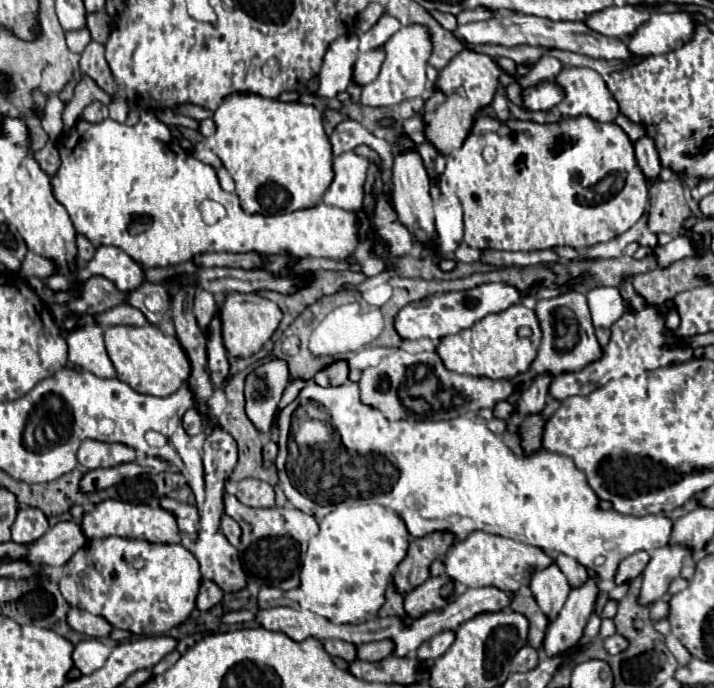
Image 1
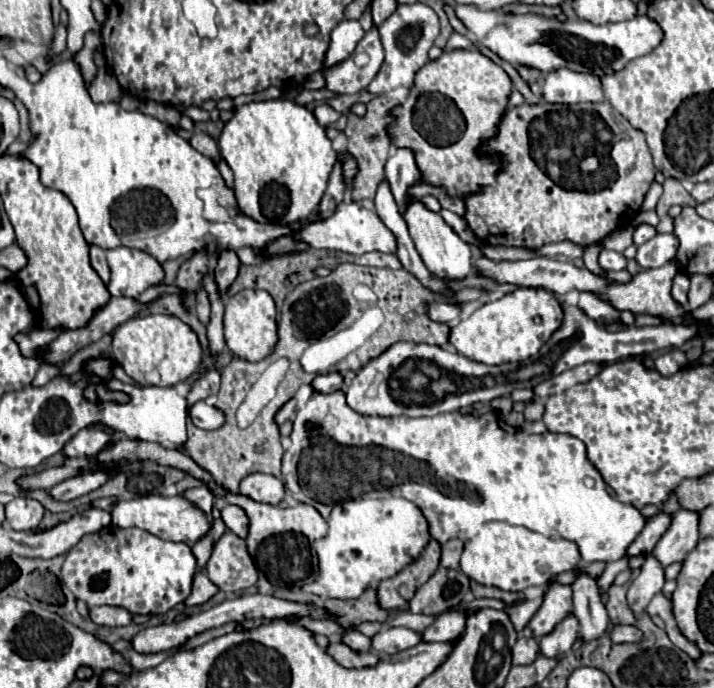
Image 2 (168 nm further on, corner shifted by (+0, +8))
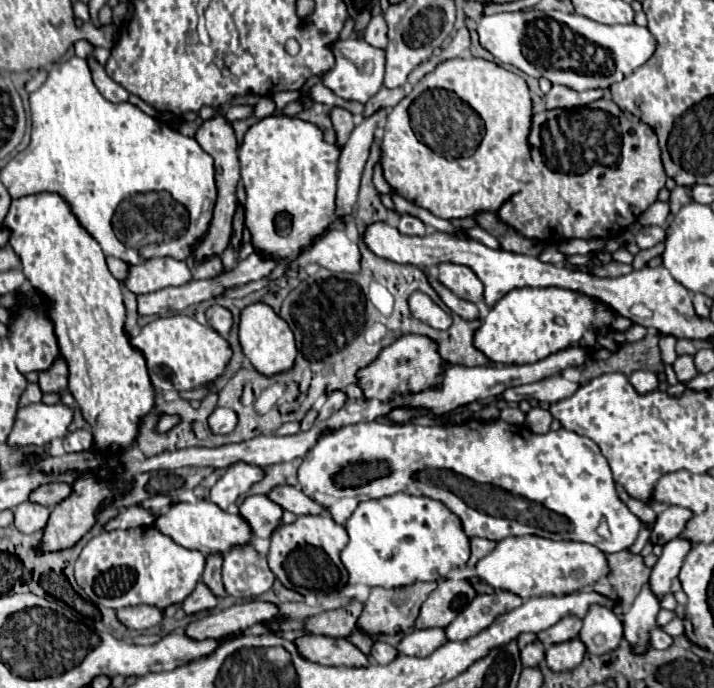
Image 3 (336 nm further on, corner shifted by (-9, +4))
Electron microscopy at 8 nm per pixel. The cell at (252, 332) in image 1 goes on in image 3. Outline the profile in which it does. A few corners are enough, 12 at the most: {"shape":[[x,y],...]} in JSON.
{"shape":[[267,304],[241,312],[243,354],[263,376],[297,358],[289,324]]}

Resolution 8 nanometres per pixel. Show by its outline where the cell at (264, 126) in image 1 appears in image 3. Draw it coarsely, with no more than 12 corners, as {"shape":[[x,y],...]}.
{"shape":[[275,114],[239,148],[257,254],[293,262],[335,222],[341,150]]}

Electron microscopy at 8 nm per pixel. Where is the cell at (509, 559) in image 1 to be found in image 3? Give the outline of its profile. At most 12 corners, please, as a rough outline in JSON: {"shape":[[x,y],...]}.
{"shape":[[513,536],[475,566],[523,600],[609,574],[593,544]]}

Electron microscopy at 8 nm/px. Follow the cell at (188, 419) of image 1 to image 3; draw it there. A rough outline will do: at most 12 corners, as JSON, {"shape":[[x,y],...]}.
{"shape":[[215,408],[209,426],[215,434],[229,434],[237,426],[237,414]]}

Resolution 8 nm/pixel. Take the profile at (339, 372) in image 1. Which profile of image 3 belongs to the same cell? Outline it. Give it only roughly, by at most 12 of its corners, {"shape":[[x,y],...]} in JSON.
{"shape":[[339,390],[329,394],[319,412],[319,420],[329,418],[345,404],[347,396]]}

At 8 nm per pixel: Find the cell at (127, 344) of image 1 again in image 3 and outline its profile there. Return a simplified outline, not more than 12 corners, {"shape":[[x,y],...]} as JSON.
{"shape":[[183,314],[131,344],[155,388],[215,382],[233,356],[219,332]]}

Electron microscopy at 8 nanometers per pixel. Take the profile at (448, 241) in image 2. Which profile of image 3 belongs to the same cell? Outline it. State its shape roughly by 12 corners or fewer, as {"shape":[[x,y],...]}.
{"shape":[[439,266],[439,282],[463,300],[483,300],[465,266]]}

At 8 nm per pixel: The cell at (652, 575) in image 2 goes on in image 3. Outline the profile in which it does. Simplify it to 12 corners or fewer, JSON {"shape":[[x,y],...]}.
{"shape":[[641,590],[621,618],[635,654],[651,648],[659,600]]}

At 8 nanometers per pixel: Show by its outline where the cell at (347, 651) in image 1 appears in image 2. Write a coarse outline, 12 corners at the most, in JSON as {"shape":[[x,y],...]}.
{"shape":[[348,630],[342,642],[356,652],[370,652],[370,638]]}

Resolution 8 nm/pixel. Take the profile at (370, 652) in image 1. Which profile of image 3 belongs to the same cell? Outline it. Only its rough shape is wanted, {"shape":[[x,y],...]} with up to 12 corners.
{"shape":[[443,628],[413,630],[399,642],[407,656],[429,656],[447,642]]}

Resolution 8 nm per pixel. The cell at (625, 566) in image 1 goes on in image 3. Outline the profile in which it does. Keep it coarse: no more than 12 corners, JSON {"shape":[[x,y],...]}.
{"shape":[[669,506],[651,530],[653,544],[677,538],[693,512]]}

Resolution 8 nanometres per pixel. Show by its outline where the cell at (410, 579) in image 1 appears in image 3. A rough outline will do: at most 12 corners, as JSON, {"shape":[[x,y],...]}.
{"shape":[[437,582],[371,588],[357,628],[407,632]]}

